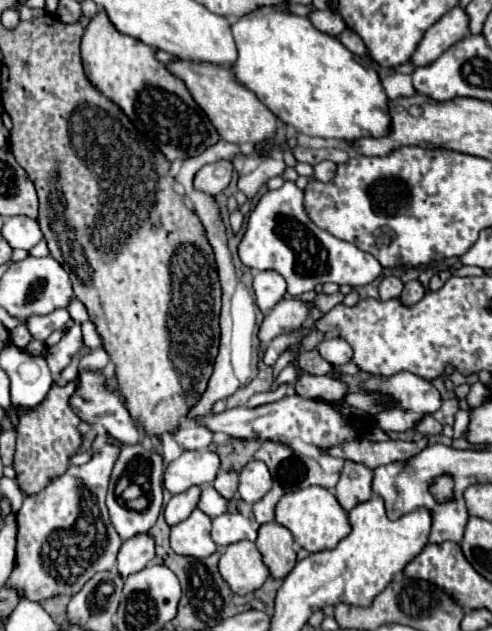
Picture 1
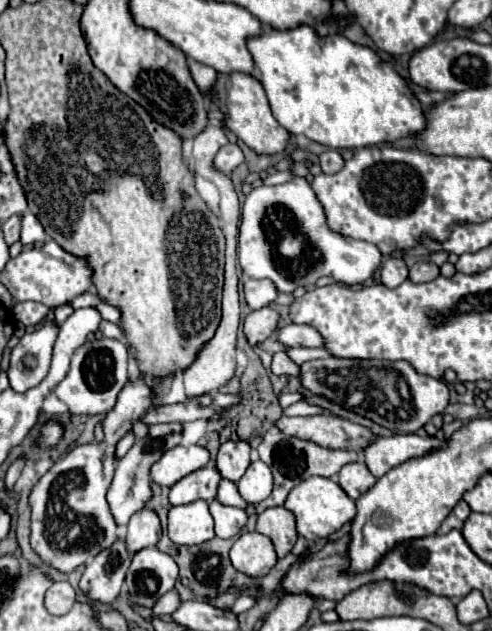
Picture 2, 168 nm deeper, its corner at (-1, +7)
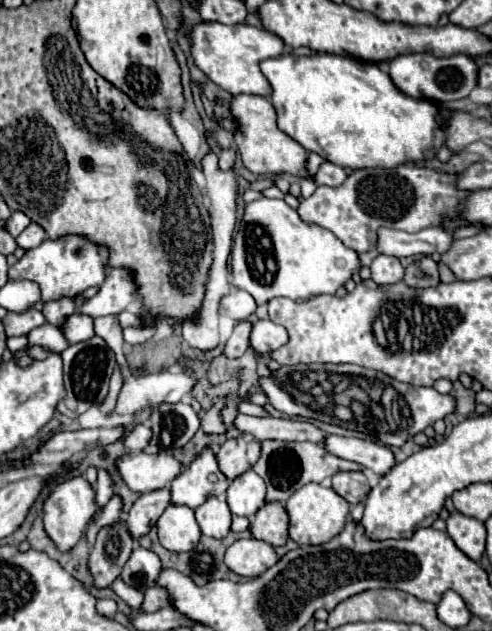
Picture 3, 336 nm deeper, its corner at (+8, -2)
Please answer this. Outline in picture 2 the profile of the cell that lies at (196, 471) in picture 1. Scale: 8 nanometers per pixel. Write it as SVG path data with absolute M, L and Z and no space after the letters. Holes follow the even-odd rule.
M175 446L153 464L151 478L161 486L173 486L191 472L205 468L209 458L209 450L203 446Z

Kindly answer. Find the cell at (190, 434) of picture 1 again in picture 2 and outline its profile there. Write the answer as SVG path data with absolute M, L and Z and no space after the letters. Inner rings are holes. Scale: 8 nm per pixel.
M175 422L175 424L157 424L157 426L149 428L149 436L153 436L153 438L163 438L163 436L181 434L181 432L183 432L183 424L179 424L179 422Z

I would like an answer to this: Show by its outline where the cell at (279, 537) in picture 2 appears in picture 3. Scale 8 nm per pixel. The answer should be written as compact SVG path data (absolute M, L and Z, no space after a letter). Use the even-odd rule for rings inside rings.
M266 503L256 513L256 521L250 525L250 531L256 539L280 547L288 539L288 513L282 503Z

